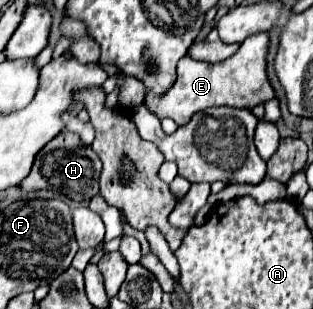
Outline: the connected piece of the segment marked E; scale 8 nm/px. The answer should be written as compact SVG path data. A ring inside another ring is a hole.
M269 33L249 35L239 51L221 63L201 63L185 55L177 63L177 79L175 83L161 95L147 91L145 107L157 117L171 117L175 123L185 125L193 113L203 111L213 105L231 105L231 107L255 107L267 99L275 97L275 89L267 77L267 51L269 51Z

